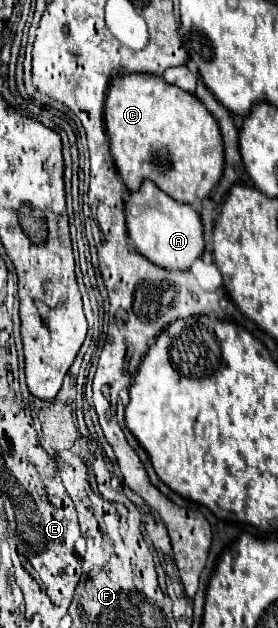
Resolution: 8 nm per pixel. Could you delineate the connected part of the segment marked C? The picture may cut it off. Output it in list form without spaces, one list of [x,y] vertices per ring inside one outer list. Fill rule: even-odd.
[[[125,74],[113,80],[105,98],[105,130],[117,172],[131,192],[137,192],[141,180],[147,178],[173,200],[193,204],[195,200],[203,200],[217,186],[223,174],[223,140],[215,118],[197,96],[167,84],[163,76]]]

